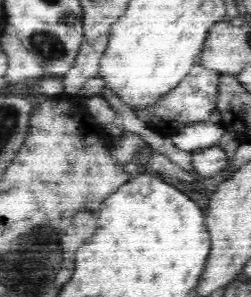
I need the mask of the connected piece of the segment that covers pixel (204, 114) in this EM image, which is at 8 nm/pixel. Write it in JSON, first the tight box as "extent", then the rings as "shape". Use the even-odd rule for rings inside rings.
{"extent":[136,64,220,136],"shape":[[[194,64],[188,76],[180,84],[164,94],[160,100],[137,110],[136,116],[145,122],[152,132],[157,132],[162,136],[171,136],[182,126],[190,123],[208,121],[210,114],[215,110],[220,76],[218,72],[200,64]]]}

